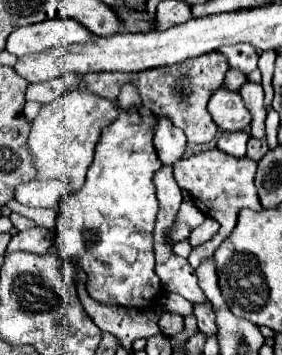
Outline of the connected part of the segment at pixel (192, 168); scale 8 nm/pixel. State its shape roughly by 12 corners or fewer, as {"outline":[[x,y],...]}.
{"outline":[[213,148],[183,158],[173,176],[221,228],[189,264],[213,258],[239,210],[261,210],[257,162]]}

